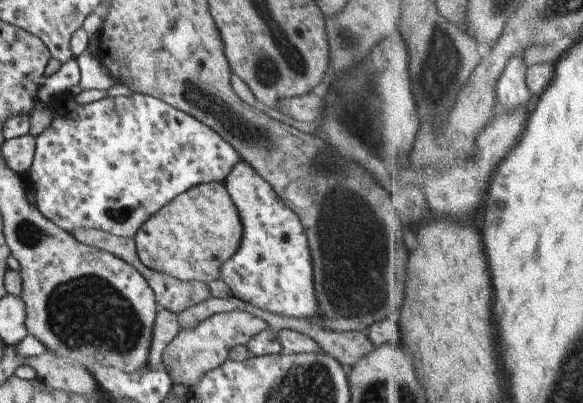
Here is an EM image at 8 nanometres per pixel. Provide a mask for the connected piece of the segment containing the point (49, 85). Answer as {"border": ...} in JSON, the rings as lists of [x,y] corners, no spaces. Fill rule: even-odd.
{"border":[[[72,57],[61,65],[57,73],[53,73],[45,81],[41,82],[38,89],[38,100],[49,103],[56,98],[60,98],[64,93],[80,83],[80,65],[76,57]]]}

